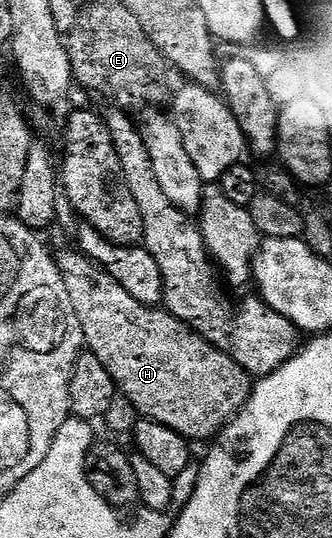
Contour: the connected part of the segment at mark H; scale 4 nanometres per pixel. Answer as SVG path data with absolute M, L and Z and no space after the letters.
M72 250L58 253L57 263L69 294L69 302L83 331L86 351L100 360L111 375L116 389L139 411L138 415L145 420L161 422L161 426L169 426L169 430L177 430L177 434L184 436L188 442L210 441L218 436L251 397L251 375L237 362L233 362L229 354L214 348L202 336L195 335L192 328L182 324L170 312L159 306L137 302L137 298L130 296L109 273L98 268L82 252Z

